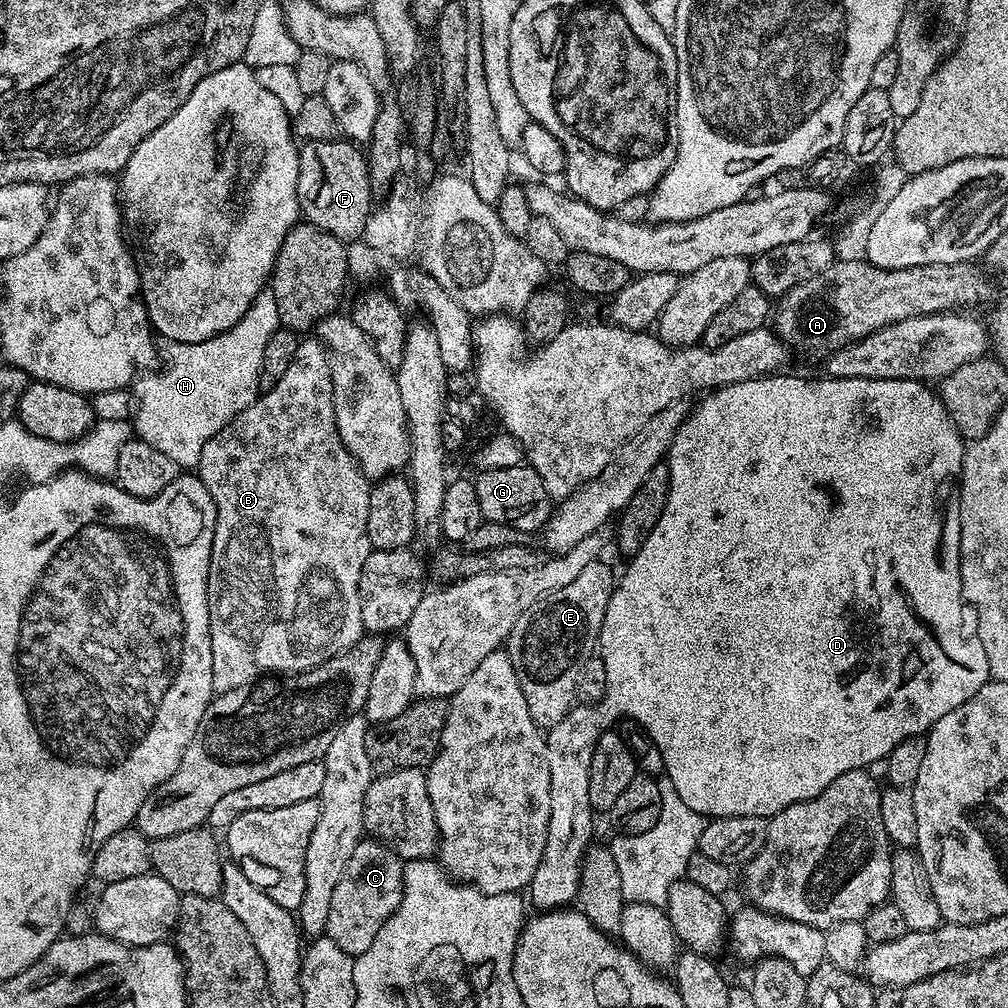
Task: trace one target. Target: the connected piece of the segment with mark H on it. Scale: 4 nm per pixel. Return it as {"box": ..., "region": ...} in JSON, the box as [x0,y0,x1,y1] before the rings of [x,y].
{"box":[134,291,280,470],"region":[[[271,291],[259,292],[247,316],[228,332],[218,334],[197,344],[172,344],[168,352],[168,365],[164,369],[148,370],[134,384],[134,432],[154,450],[168,455],[181,470],[192,470],[202,458],[202,446],[222,430],[239,412],[246,410],[260,395],[262,350],[270,342],[270,334],[280,329],[278,302],[272,300]]]}

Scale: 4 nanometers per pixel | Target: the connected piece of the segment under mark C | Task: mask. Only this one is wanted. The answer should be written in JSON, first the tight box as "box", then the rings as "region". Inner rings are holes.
{"box":[324,839,404,958],"region":[[[361,839],[358,846],[354,846],[354,854],[350,854],[350,862],[346,862],[346,870],[342,870],[342,878],[338,878],[338,886],[334,886],[334,895],[330,897],[330,918],[326,918],[324,931],[327,939],[334,941],[344,953],[353,958],[370,950],[370,942],[374,942],[378,930],[382,930],[384,923],[398,910],[404,893],[404,865],[387,844],[375,839]]]}

